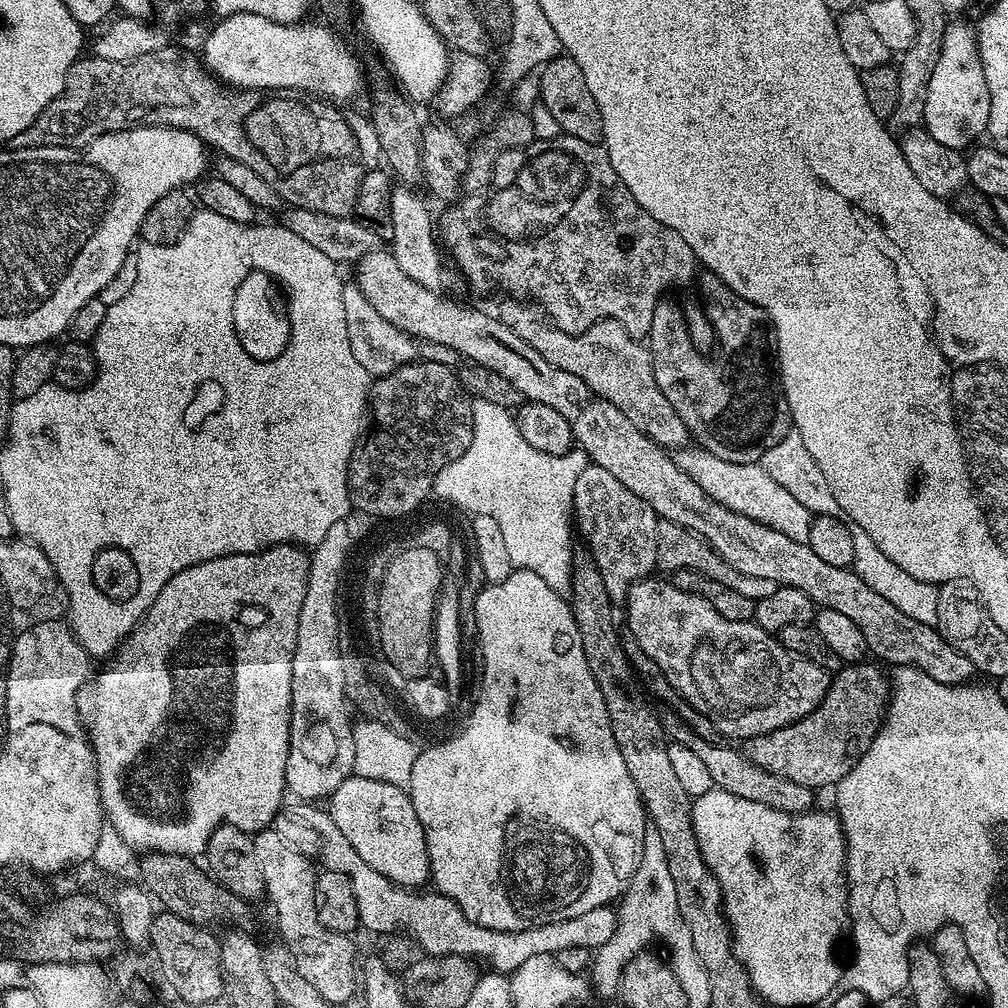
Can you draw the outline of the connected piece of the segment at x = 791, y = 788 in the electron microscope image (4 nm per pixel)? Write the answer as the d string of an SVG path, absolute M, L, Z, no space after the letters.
M697 736L688 745L690 751L705 764L715 787L750 802L762 802L762 806L770 806L779 812L807 812L813 807L813 793L809 789L754 766L737 749L735 752L732 748L724 747L720 744L708 744L706 738Z

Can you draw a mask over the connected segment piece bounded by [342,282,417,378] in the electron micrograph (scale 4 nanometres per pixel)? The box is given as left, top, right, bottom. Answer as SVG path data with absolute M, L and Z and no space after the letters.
M355 282L344 284L342 290L342 311L346 313L346 338L350 342L350 350L354 354L358 366L368 372L369 377L385 376L399 368L407 369L417 359L417 343L394 322L386 322L374 306L370 306L370 298L362 294Z

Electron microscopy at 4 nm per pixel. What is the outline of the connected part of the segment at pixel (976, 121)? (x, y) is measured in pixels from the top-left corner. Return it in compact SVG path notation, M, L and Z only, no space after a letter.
M949 23L938 64L930 77L923 127L938 142L964 150L968 148L967 144L975 145L980 140L979 136L983 137L987 133L989 118L990 86L986 86L986 74L982 70L980 46L976 43L976 28L968 24Z

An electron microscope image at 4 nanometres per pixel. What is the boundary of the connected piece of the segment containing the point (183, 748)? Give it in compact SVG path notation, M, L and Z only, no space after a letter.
M275 544L273 548L264 548L261 552L247 552L246 554L234 554L233 556L219 556L213 560L208 560L205 564L195 564L170 578L166 586L162 586L162 594L154 598L150 610L140 619L139 624L132 629L132 633L124 638L120 647L116 649L114 655L107 661L108 668L104 668L100 673L93 675L82 687L76 696L76 709L80 715L80 722L84 725L84 731L88 737L88 743L92 746L92 758L96 763L96 790L100 795L101 809L106 813L106 824L109 829L116 832L118 838L130 848L133 853L143 854L145 852L165 852L174 856L195 857L204 849L210 834L220 824L229 824L238 831L245 834L256 834L267 829L271 825L272 819L280 811L285 803L286 785L284 782L285 762L288 757L288 737L290 735L290 709L292 706L292 655L296 645L296 635L298 634L298 622L300 621L300 611L304 605L304 599L308 593L308 574L310 571L310 556L303 547L295 544Z

